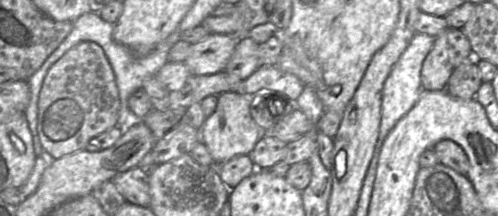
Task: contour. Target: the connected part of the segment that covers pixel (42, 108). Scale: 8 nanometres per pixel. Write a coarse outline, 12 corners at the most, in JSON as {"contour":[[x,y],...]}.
{"contour":[[84,41],[48,70],[37,134],[54,160],[117,126],[104,50]]}

